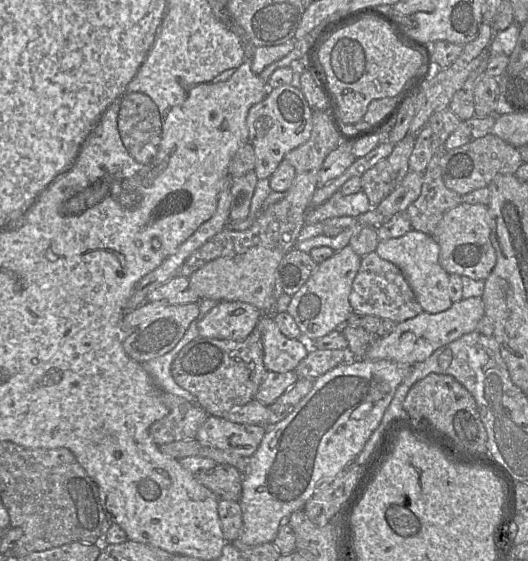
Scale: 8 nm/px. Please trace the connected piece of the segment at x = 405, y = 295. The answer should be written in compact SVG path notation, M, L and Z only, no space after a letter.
M376 252L361 257L360 268L352 283L349 303L353 312L387 318L395 323L423 312L400 269L391 262L381 259Z

